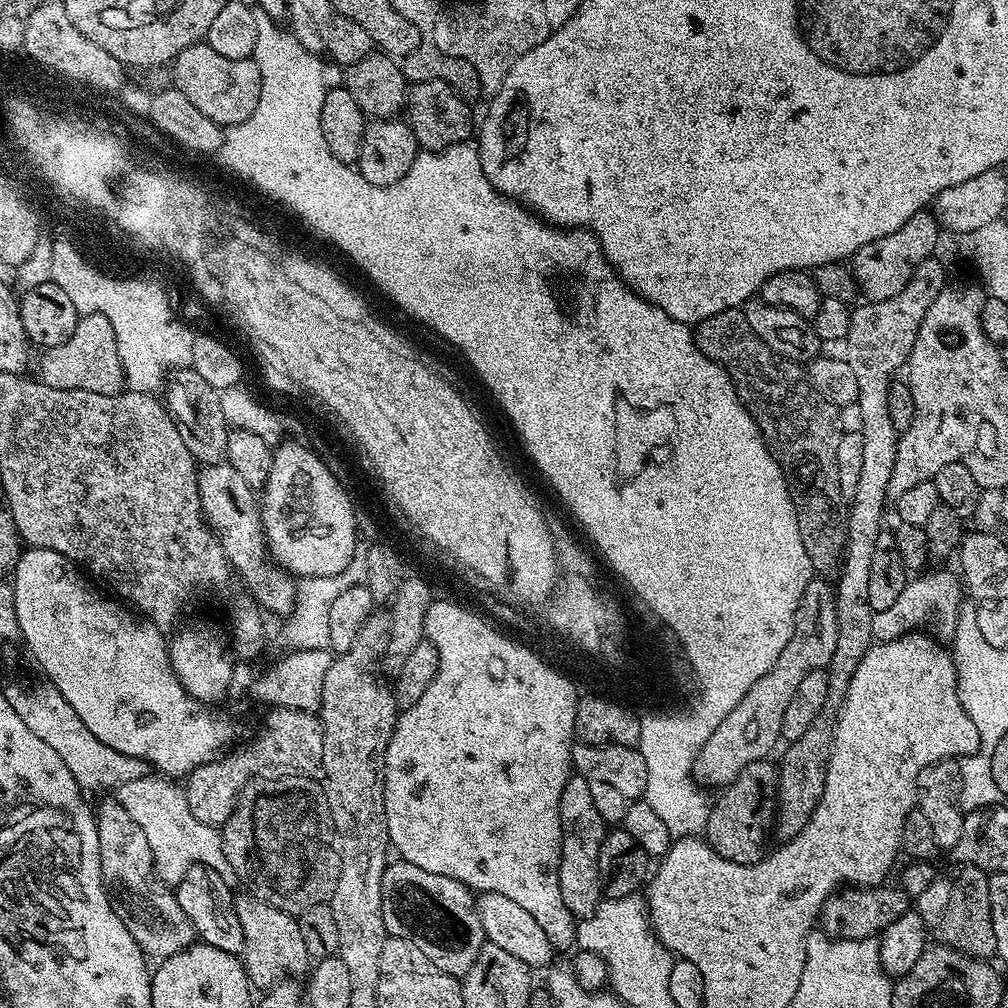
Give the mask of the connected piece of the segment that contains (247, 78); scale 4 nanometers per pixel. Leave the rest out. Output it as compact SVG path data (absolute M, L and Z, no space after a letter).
M201 42L180 51L173 60L174 86L211 121L222 128L236 127L248 120L261 97L261 71L254 58L228 59Z

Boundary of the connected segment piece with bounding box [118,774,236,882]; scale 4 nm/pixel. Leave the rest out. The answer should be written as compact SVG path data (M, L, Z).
M149 774L118 789L118 803L125 808L130 818L145 831L157 861L183 866L203 866L214 870L222 879L236 880L236 872L230 866L222 847L222 836L215 827L204 825L194 818L187 804L185 793L176 789L169 779L160 774Z

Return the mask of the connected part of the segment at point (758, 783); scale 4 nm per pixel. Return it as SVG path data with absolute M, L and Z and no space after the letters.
M767 759L754 762L727 789L724 798L717 804L708 818L707 843L722 858L739 864L758 864L765 859L764 839L774 824L774 796L764 788L775 789L780 783L777 765Z

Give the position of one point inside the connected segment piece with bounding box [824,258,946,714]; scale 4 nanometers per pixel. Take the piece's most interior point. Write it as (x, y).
(882, 332)

